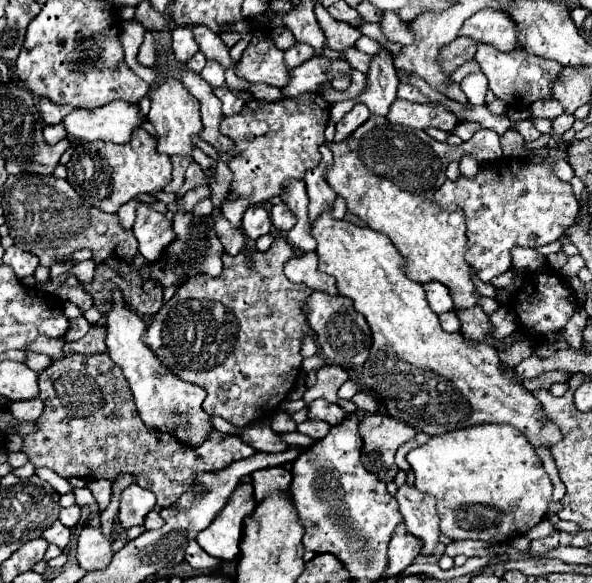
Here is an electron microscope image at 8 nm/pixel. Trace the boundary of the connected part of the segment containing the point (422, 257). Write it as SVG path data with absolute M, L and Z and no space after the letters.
M369 116L369 120L359 126L351 136L347 136L343 142L329 142L329 150L333 152L333 164L325 170L327 184L347 202L347 210L355 216L359 216L371 230L383 232L389 236L393 246L399 250L399 254L405 258L405 274L407 278L415 282L429 282L437 280L445 284L451 292L451 298L457 308L475 306L477 304L477 292L469 278L469 264L465 262L467 252L467 238L465 238L465 214L459 206L447 206L439 208L433 202L433 194L443 186L445 182L445 168L451 162L461 162L463 156L473 156L479 164L487 160L499 160L501 158L501 144L499 136L493 130L479 130L475 136L461 144L461 146L449 146L447 142L437 142L431 136L425 134L425 130L415 130L407 126L395 126L389 124L383 116Z

